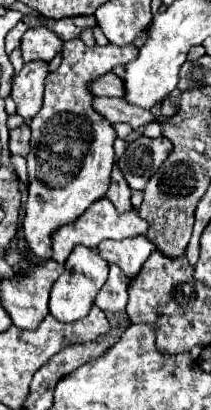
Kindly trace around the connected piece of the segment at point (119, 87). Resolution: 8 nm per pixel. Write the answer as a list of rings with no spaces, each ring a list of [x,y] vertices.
[[[108,72],[106,76],[102,76],[102,80],[94,82],[94,94],[96,96],[116,96],[116,98],[122,98],[122,96],[126,96],[124,80],[118,78],[114,72]]]

